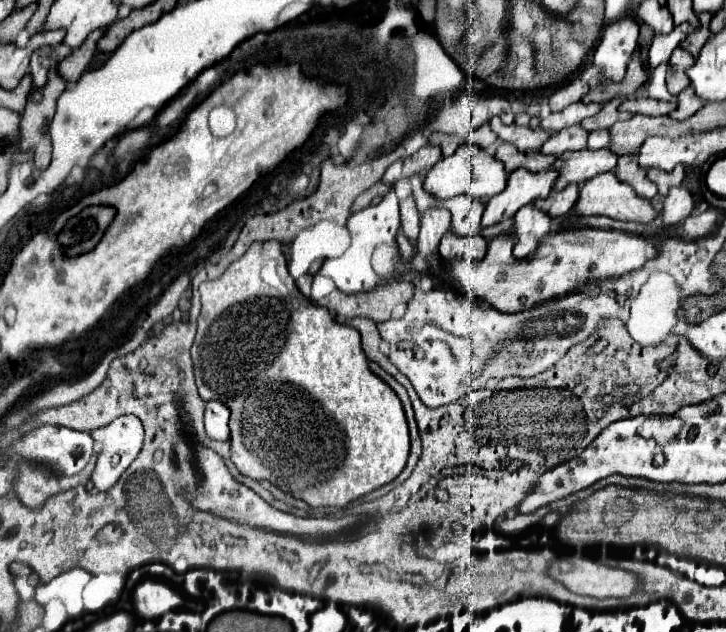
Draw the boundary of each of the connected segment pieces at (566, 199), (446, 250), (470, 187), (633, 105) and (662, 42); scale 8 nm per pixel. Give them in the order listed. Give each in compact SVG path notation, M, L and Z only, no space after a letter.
M569 184L561 192L551 192L547 198L537 198L535 206L539 210L547 212L551 218L555 218L555 216L569 214L571 208L575 206L577 198L579 198L579 186L577 184Z
M449 230L441 244L439 244L439 256L443 260L453 260L453 258L463 258L463 260L481 260L487 252L487 240L481 234L471 234L471 236L459 236L453 230Z
M465 144L449 158L439 160L427 172L427 178L425 178L425 190L435 194L441 200L447 200L447 198L453 198L459 194L469 194L469 196L487 200L487 196L491 198L491 196L499 194L505 188L505 184L507 184L507 172L505 172L503 164L475 144Z
M641 98L641 100L625 100L621 104L621 110L629 110L633 114L647 114L647 116L667 116L677 108L677 100L661 102L653 98Z
M677 24L669 36L655 36L651 48L649 48L649 66L655 68L661 62L667 62L671 52L681 44L681 40L691 32L689 24Z

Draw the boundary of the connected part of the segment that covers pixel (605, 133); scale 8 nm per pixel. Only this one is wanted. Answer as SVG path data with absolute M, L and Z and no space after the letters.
M595 130L595 132L589 134L587 148L591 148L591 150L599 150L599 148L609 148L609 146L611 146L609 130Z

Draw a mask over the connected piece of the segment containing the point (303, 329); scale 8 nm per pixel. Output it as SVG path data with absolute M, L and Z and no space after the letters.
M277 242L251 244L247 248L247 252L239 260L235 260L217 280L203 282L199 292L201 292L203 306L201 306L201 314L197 320L197 336L195 336L195 342L191 348L191 358L195 364L195 380L197 380L199 394L205 402L219 400L231 410L231 418L229 418L231 462L237 466L237 470L243 476L253 478L253 480L269 480L279 490L307 502L311 508L317 508L317 506L343 508L351 500L357 500L359 496L365 496L365 494L389 484L391 480L395 480L401 474L401 470L407 464L407 456L409 456L409 428L407 428L401 400L379 376L375 376L369 370L367 358L361 350L359 332L355 328L345 328L345 326L337 324L325 308L307 300L297 290L295 280L287 272L283 250Z

